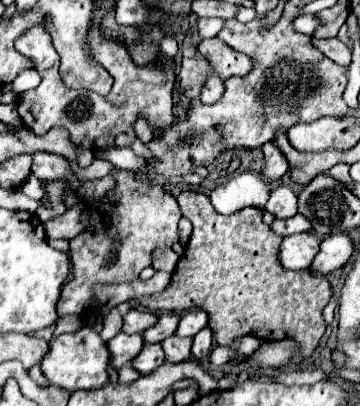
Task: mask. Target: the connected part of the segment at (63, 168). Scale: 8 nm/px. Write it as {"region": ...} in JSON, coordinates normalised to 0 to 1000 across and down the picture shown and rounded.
{"region":[[[97,377],[92,382],[92,421],[86,421],[108,446],[142,446],[142,441],[186,441],[203,426],[197,401],[147,377]]]}

